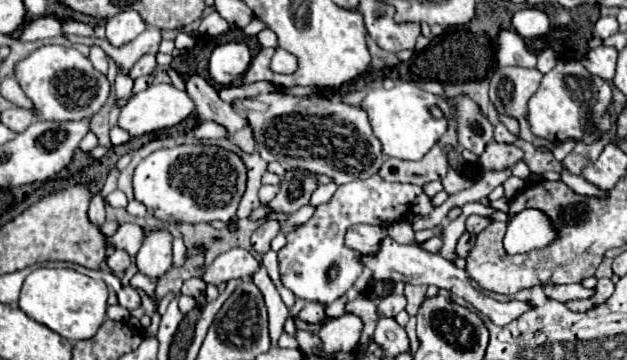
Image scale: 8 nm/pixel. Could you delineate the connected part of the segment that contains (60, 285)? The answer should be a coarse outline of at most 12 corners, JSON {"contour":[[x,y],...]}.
{"contour":[[72,268],[26,276],[18,304],[70,342],[96,334],[108,290]]}

